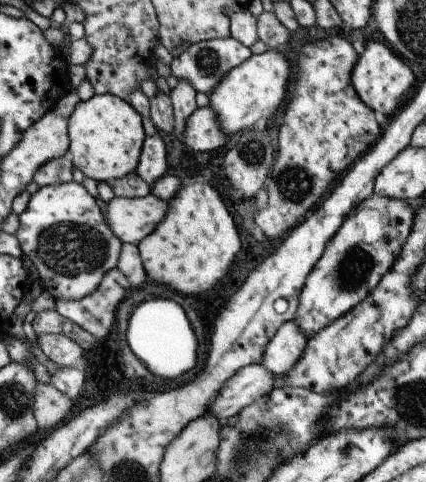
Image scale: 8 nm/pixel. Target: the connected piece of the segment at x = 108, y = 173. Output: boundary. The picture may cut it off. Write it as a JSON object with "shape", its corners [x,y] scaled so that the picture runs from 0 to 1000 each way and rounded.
{"shape":[[[221,195],[202,210],[178,216],[174,230],[157,251],[157,282],[162,303],[157,322],[167,338],[178,344],[197,365],[225,378],[254,380],[258,373],[282,371],[322,349],[324,328],[338,288],[331,239],[296,210],[263,195]]]}

